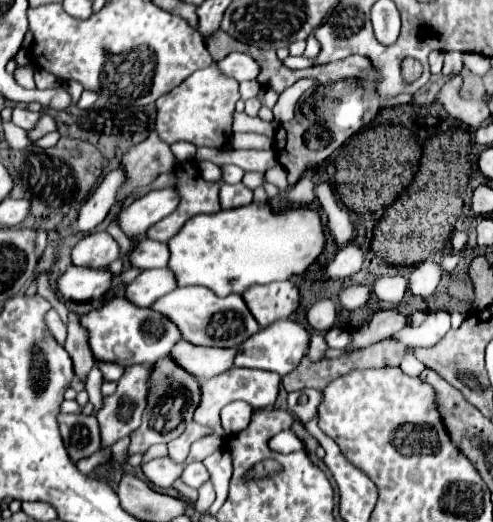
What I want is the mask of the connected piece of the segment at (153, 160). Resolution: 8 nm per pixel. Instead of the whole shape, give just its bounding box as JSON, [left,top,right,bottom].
[116,132,174,204]

